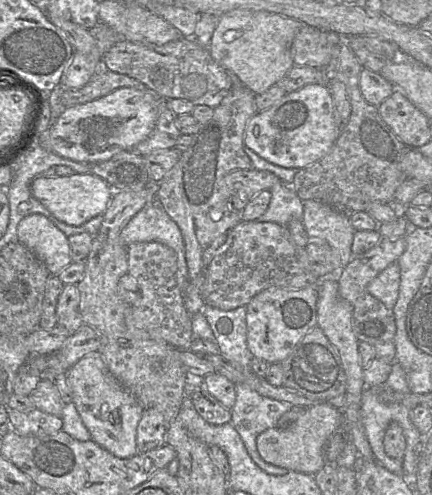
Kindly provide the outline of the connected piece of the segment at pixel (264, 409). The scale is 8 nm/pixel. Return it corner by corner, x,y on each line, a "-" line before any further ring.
235,383
236,399
230,409
230,424
240,435
251,459
264,472
286,475
289,470
264,461
256,448
256,438
263,431
278,427
280,417
294,405
259,394
246,384

